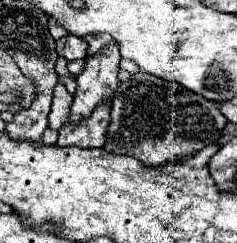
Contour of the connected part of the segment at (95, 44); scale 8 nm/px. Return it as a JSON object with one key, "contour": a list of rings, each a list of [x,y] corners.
{"contour":[[[94,34],[94,36],[88,36],[84,40],[88,42],[88,56],[90,54],[98,54],[104,46],[108,46],[112,42],[110,34]]]}

